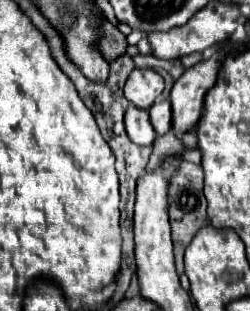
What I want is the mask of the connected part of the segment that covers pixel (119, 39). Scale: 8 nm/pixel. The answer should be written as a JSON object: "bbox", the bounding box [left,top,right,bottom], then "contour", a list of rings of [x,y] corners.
{"bbox":[100,19,128,63],"contour":[[[102,19],[102,29],[104,29],[104,37],[100,39],[100,51],[102,51],[104,59],[110,63],[110,61],[114,61],[114,57],[126,53],[128,43],[126,43],[126,37],[114,25],[110,25],[106,19]]]}

